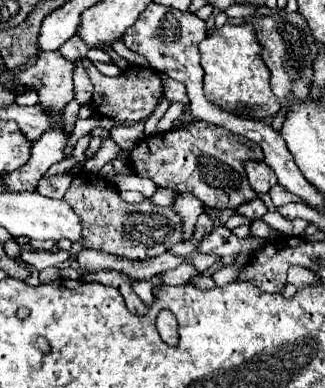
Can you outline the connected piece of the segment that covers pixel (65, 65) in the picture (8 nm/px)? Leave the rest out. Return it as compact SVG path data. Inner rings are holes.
M50 51L40 53L34 67L16 73L16 79L24 85L34 85L41 106L48 109L52 117L58 117L62 107L74 99L72 71L72 61L62 57L60 51Z

